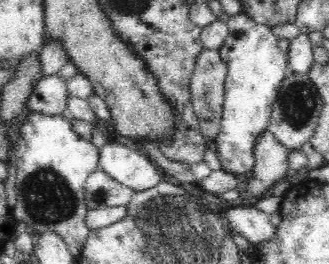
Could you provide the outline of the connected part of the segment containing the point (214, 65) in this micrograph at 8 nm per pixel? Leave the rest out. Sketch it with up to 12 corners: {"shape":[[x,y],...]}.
{"shape":[[219,50],[195,57],[188,89],[207,142],[223,111],[227,66]]}

